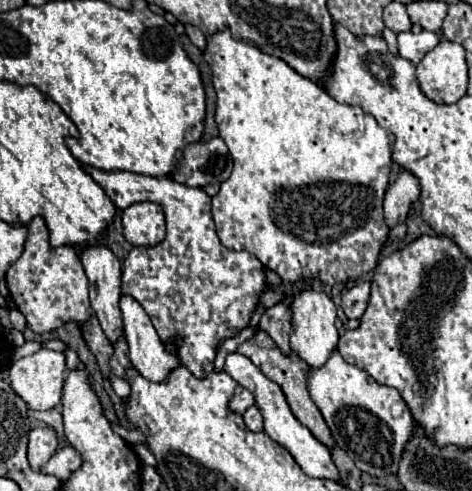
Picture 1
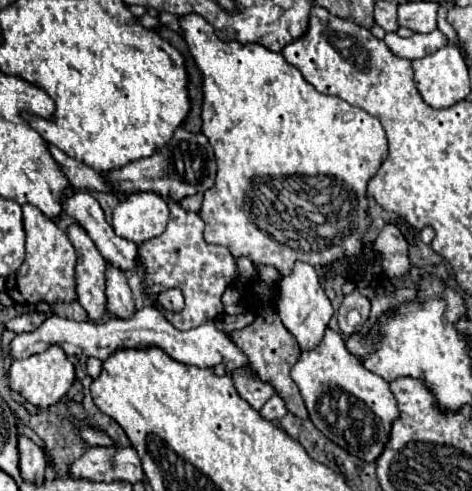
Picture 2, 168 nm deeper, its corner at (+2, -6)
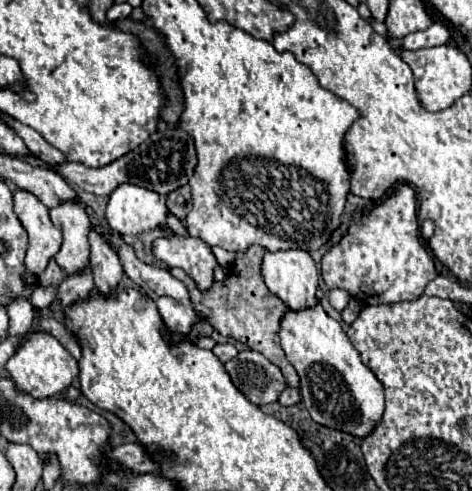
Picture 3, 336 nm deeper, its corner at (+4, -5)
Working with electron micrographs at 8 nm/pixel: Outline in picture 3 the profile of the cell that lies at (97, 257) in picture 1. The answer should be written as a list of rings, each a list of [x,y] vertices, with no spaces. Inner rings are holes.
[[[63,202],[49,210],[51,222],[63,232],[63,246],[55,256],[55,262],[65,274],[79,274],[89,266],[89,228],[91,222],[81,202]]]

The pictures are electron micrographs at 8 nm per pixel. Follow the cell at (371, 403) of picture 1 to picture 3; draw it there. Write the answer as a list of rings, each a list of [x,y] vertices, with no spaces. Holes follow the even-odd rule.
[[[321,304],[313,310],[287,312],[281,320],[281,346],[289,364],[301,380],[301,402],[307,406],[313,422],[349,432],[357,438],[369,436],[385,412],[385,392],[379,378],[361,362],[341,324],[325,314]]]

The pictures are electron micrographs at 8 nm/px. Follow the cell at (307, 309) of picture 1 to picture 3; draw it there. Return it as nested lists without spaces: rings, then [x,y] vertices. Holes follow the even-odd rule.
[[[265,250],[263,256],[263,278],[265,284],[269,288],[269,292],[273,296],[277,296],[287,310],[307,310],[313,308],[319,300],[315,296],[317,286],[319,286],[319,274],[317,274],[317,266],[313,262],[313,258],[303,252],[303,250],[285,250],[285,252],[277,252],[277,254],[269,254]]]

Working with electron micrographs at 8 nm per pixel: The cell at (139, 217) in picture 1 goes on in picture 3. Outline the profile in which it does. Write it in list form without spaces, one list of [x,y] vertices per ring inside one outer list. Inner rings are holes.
[[[121,184],[109,198],[107,224],[125,234],[143,234],[155,228],[167,230],[167,196],[133,184]]]

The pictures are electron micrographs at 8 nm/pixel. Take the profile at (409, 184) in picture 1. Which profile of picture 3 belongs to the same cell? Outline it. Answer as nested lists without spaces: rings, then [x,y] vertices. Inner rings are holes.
[[[397,186],[385,200],[374,204],[373,210],[367,216],[355,214],[355,224],[349,228],[347,236],[323,256],[321,276],[327,284],[327,288],[343,288],[353,298],[357,298],[369,306],[385,304],[385,302],[393,304],[393,302],[403,302],[403,300],[417,300],[423,294],[429,280],[433,280],[437,276],[437,272],[435,272],[431,254],[421,244],[417,208],[415,207],[417,207],[417,200],[415,200],[413,188]]]

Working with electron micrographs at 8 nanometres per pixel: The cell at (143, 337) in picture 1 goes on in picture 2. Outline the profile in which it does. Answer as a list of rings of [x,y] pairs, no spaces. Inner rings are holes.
[[[107,263],[105,285],[107,285],[107,291],[105,291],[107,309],[121,319],[129,319],[135,313],[135,303],[133,303],[131,289],[127,285],[123,271]]]

